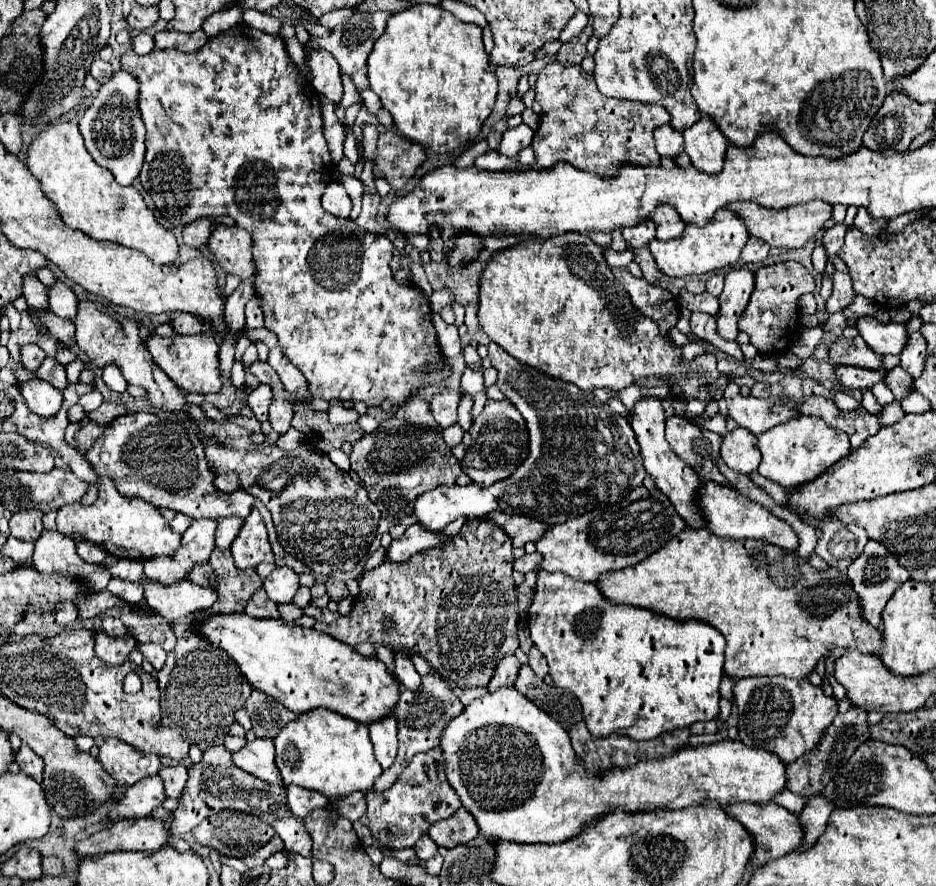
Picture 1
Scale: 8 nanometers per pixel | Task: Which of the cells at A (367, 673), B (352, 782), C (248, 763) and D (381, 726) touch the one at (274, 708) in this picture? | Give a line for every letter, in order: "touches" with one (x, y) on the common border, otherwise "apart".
A: touches (275, 699)
B: touches (284, 725)
C: touches (265, 737)
D: apart

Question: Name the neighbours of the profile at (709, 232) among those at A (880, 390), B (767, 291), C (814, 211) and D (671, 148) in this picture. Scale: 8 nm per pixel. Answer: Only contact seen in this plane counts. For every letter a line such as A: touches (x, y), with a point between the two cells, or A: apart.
A: apart
B: apart
C: touches (740, 218)
D: apart

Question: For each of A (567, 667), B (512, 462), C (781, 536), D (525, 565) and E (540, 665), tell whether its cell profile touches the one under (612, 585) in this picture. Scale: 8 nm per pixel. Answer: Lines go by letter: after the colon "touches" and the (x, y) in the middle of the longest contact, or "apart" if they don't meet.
A: touches (670, 618)
B: apart
C: touches (750, 538)
D: apart
E: apart

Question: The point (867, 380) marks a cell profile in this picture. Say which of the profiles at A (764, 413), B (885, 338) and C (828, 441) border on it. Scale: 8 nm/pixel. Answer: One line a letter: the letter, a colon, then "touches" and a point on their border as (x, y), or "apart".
A: apart
B: apart
C: apart

